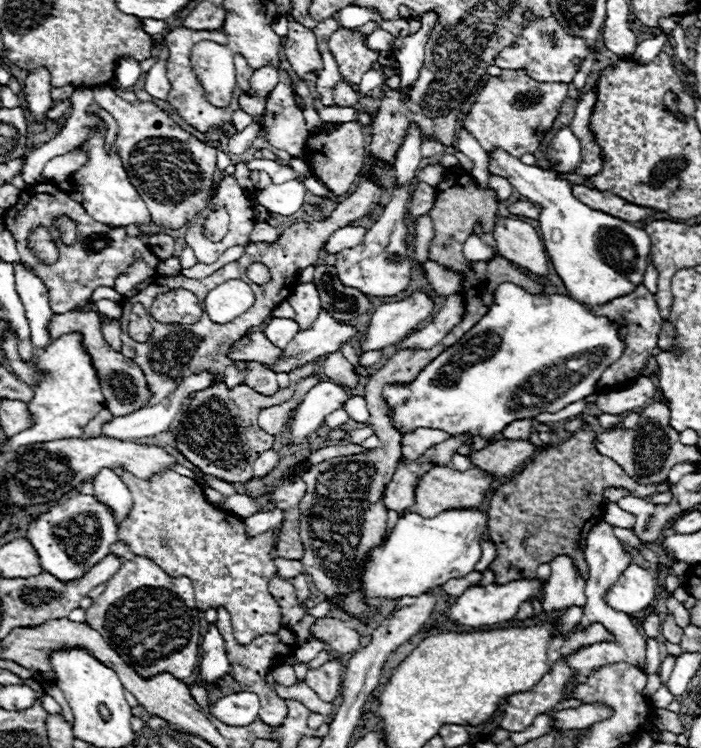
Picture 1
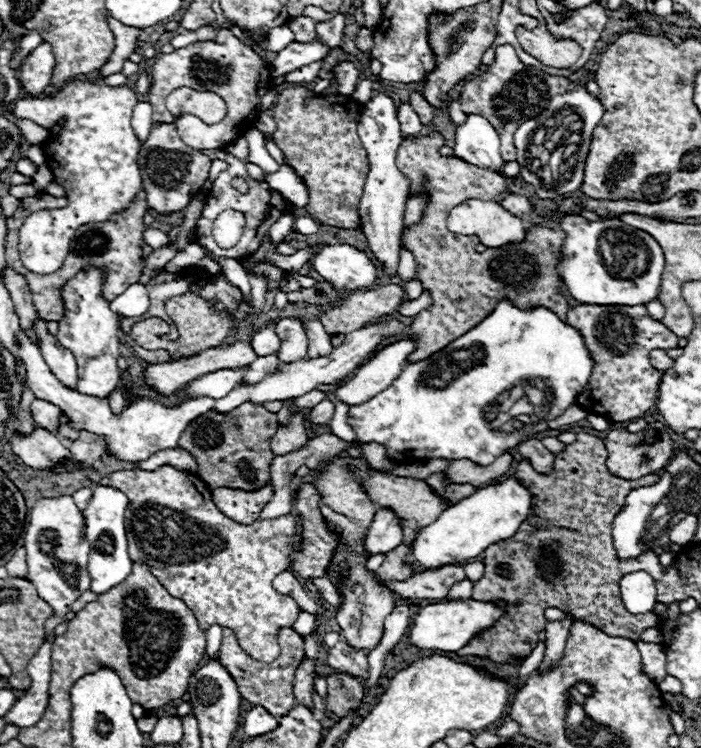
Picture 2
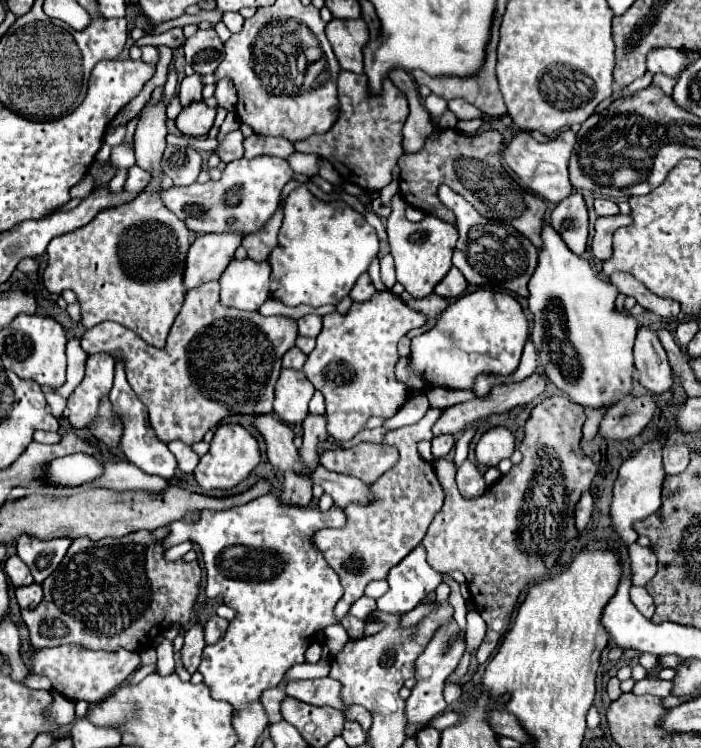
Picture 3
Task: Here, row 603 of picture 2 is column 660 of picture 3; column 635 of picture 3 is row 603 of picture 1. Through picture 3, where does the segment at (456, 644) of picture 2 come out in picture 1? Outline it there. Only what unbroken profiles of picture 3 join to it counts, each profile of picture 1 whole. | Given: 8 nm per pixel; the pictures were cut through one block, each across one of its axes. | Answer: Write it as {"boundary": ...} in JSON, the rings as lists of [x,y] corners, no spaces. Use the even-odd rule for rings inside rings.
{"boundary":[[[524,578],[524,580],[512,580],[508,584],[490,584],[490,586],[472,586],[470,590],[466,590],[462,596],[458,596],[458,600],[454,602],[454,606],[450,608],[450,618],[470,626],[470,628],[478,628],[478,626],[490,626],[490,624],[498,624],[498,622],[506,622],[510,618],[516,616],[518,608],[522,602],[530,602],[534,608],[534,614],[542,612],[542,602],[538,600],[538,594],[542,590],[542,580],[540,578]]]}

